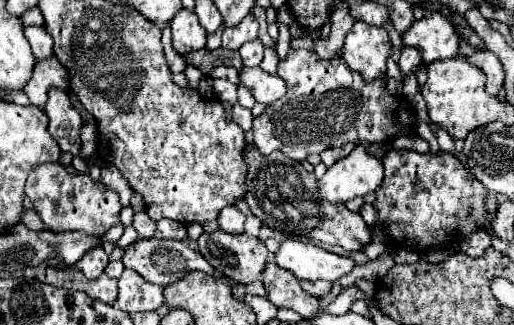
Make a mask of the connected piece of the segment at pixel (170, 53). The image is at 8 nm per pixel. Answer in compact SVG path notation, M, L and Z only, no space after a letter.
M166 25L166 29L162 31L162 45L164 45L164 53L168 59L168 65L172 69L172 73L182 73L186 69L186 59L180 57L174 49L172 49L172 39L170 39L170 29Z

